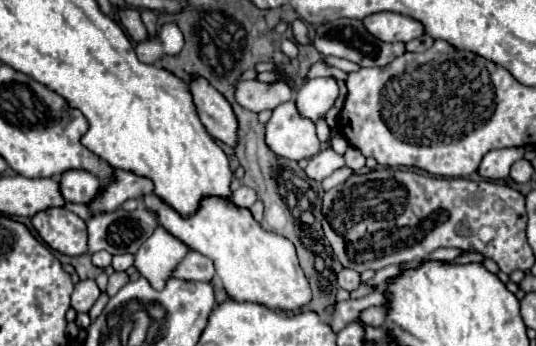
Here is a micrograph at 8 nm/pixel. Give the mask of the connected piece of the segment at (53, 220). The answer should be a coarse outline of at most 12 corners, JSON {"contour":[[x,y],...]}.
{"contour":[[64,207],[32,217],[64,255],[86,253],[86,223]]}

